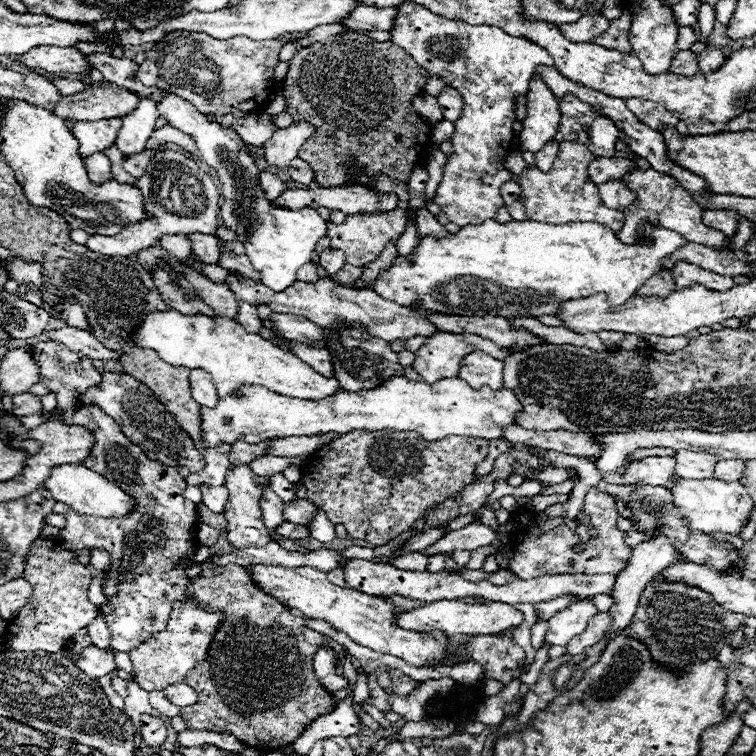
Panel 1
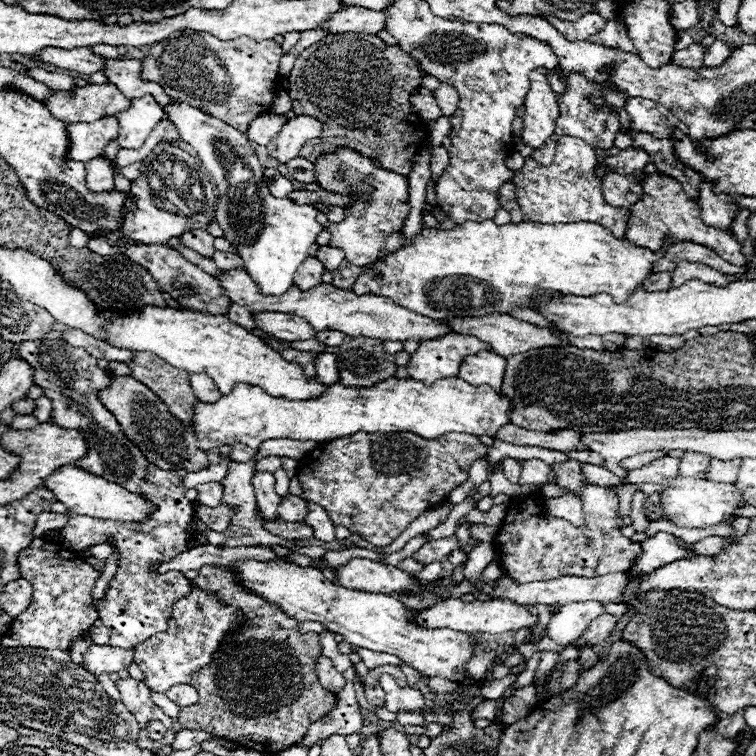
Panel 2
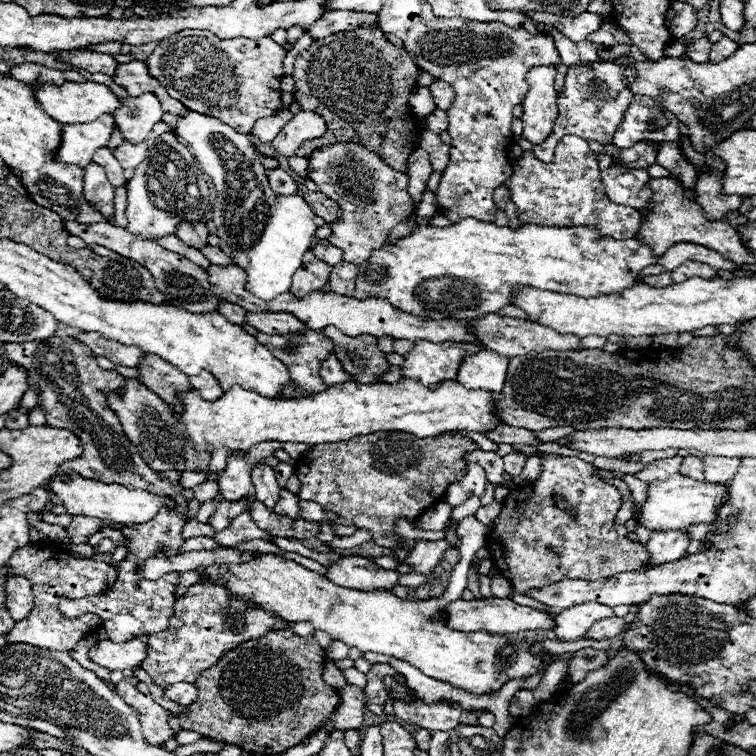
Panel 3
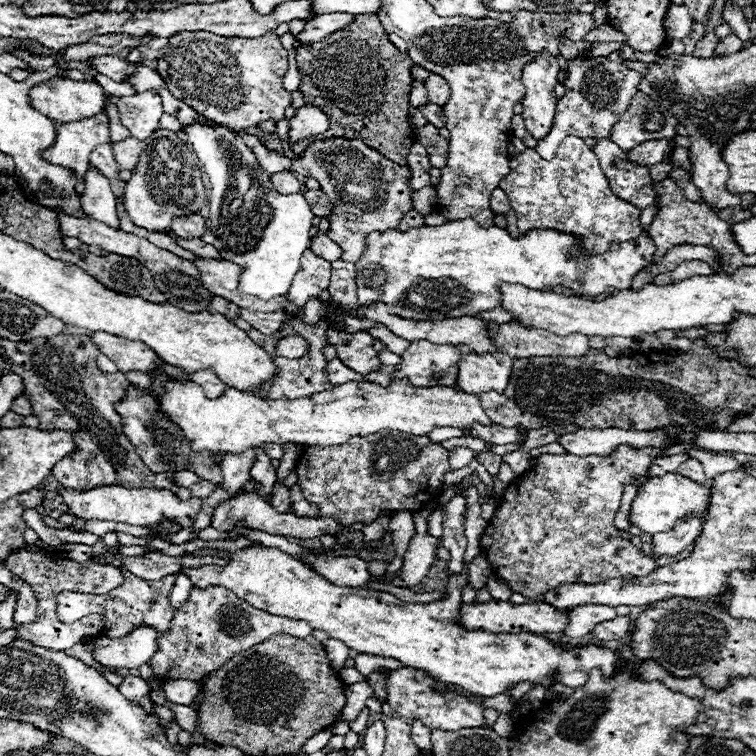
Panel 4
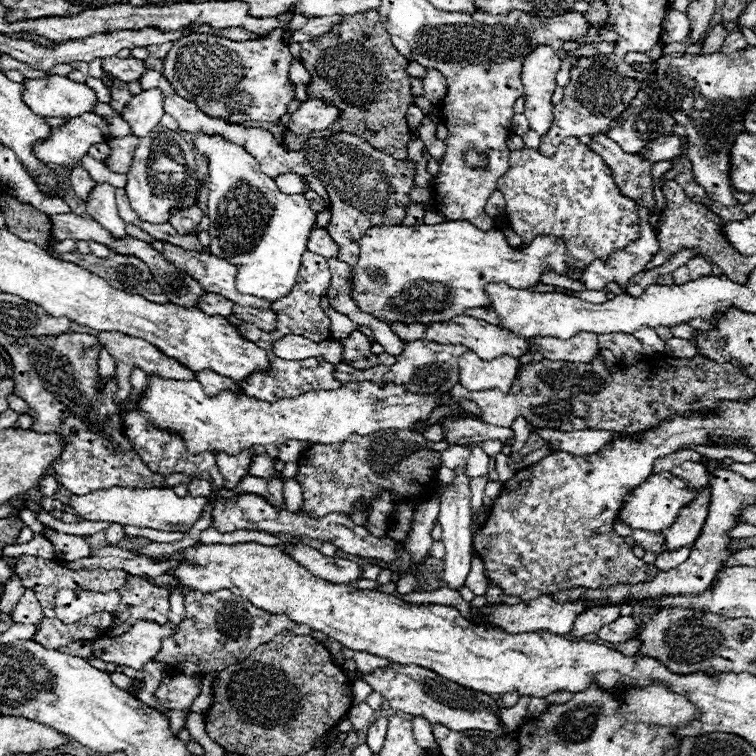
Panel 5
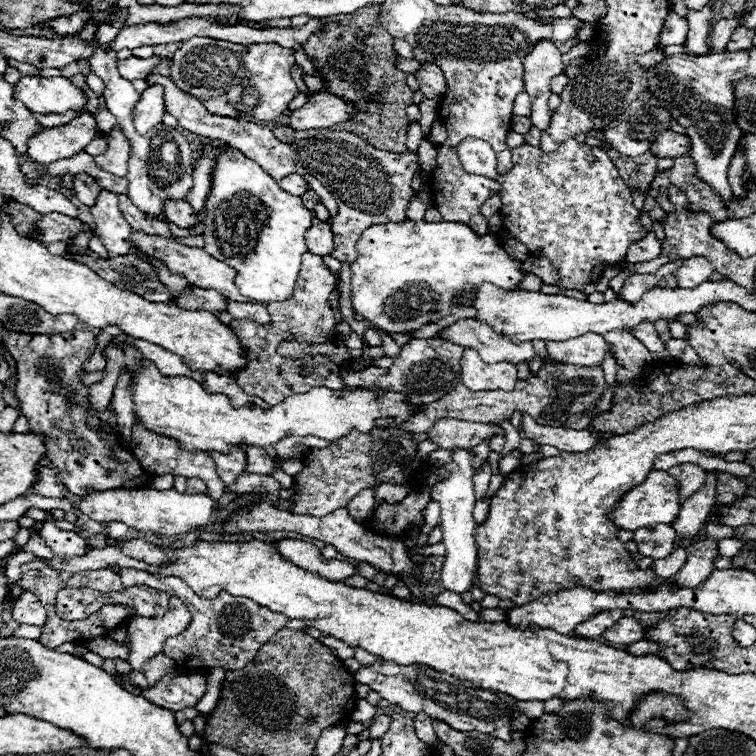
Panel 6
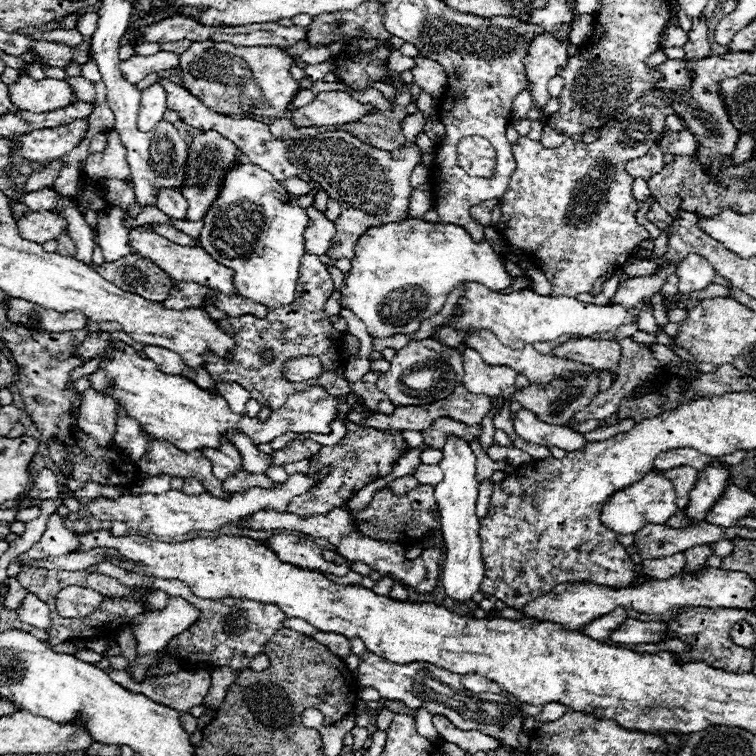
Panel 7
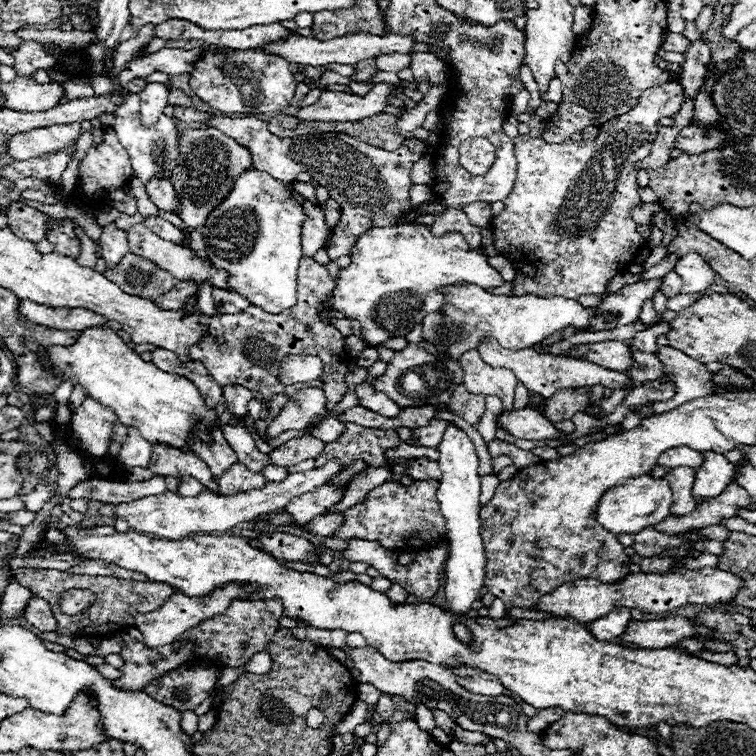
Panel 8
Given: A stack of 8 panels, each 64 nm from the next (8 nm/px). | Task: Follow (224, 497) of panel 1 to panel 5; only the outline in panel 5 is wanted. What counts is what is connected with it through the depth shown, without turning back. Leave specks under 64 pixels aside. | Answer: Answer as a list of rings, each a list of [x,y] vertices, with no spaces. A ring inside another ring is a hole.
[[[194,478],[188,484],[188,494],[190,496],[204,496],[204,498],[208,498],[212,494],[212,486],[210,486],[210,482],[202,482],[202,480]]]

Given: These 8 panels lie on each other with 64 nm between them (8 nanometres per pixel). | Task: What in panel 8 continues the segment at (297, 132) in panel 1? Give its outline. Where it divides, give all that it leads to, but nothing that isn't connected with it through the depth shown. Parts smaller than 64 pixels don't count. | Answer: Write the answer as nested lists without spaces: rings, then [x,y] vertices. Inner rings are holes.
[[[376,84],[366,96],[324,90],[312,106],[300,108],[296,118],[306,122],[358,122],[382,112],[382,108],[388,104],[388,94],[392,88],[402,94],[400,86],[390,84]]]

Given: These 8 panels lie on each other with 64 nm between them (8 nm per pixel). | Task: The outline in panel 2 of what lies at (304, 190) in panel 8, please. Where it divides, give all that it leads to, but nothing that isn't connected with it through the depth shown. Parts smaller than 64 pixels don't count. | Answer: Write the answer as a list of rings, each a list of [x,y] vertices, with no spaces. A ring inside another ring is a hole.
[[[266,168],[264,170],[264,182],[268,186],[268,190],[276,196],[276,198],[284,198],[292,192],[292,184],[290,180],[286,180],[278,170],[274,168]]]

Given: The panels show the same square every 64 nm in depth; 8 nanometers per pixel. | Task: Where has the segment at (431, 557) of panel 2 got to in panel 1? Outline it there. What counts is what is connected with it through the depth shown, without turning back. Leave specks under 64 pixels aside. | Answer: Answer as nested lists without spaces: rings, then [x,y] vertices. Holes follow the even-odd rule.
[[[474,522],[474,524],[468,524],[466,528],[452,531],[452,534],[446,534],[436,544],[432,544],[428,550],[424,550],[424,554],[432,556],[438,552],[472,551],[482,548],[482,546],[490,546],[494,540],[496,540],[494,530],[490,530],[488,526],[484,526],[480,522]]]

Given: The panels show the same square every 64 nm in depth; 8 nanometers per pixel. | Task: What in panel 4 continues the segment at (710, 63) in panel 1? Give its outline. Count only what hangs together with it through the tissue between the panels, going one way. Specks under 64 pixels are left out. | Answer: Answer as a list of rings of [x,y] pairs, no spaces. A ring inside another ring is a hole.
[[[730,34],[730,36],[722,38],[722,40],[718,40],[718,46],[714,50],[714,56],[730,56],[730,54],[742,50],[742,48],[744,48],[744,42],[738,36]]]

